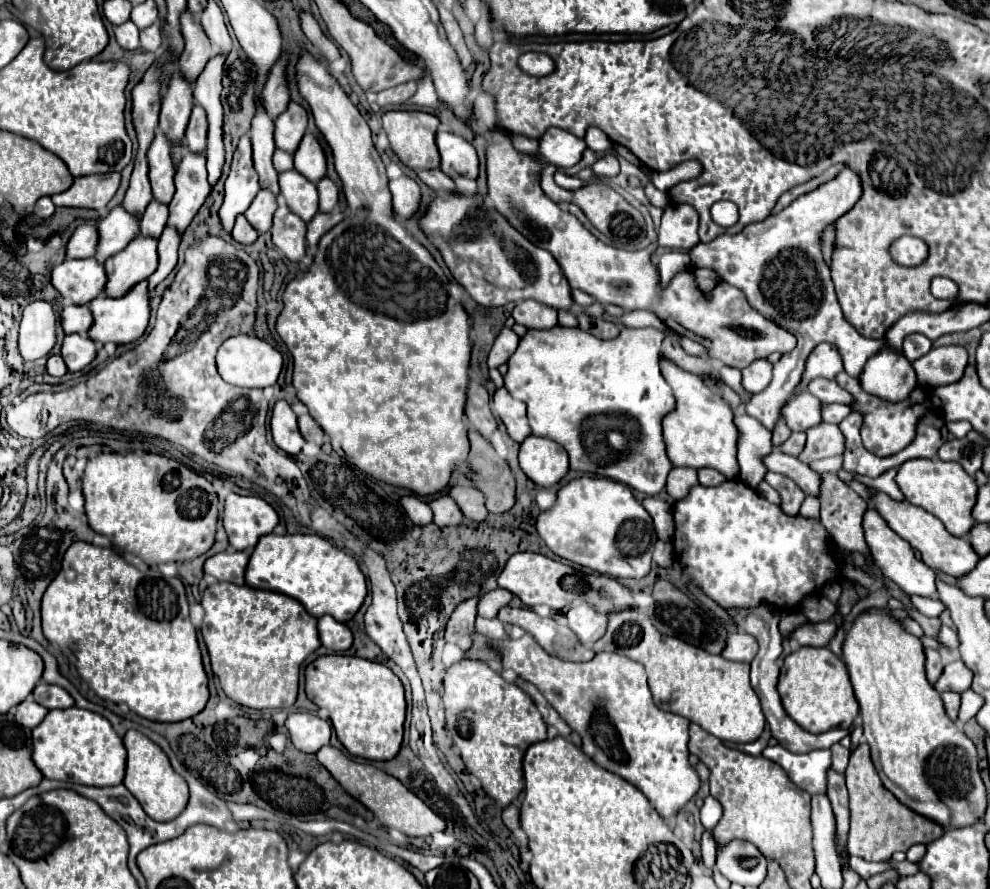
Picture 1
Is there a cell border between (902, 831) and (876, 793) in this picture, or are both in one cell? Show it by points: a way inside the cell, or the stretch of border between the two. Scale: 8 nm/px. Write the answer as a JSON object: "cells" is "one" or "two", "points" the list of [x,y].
{"cells":"one","points":[[897,820]]}

